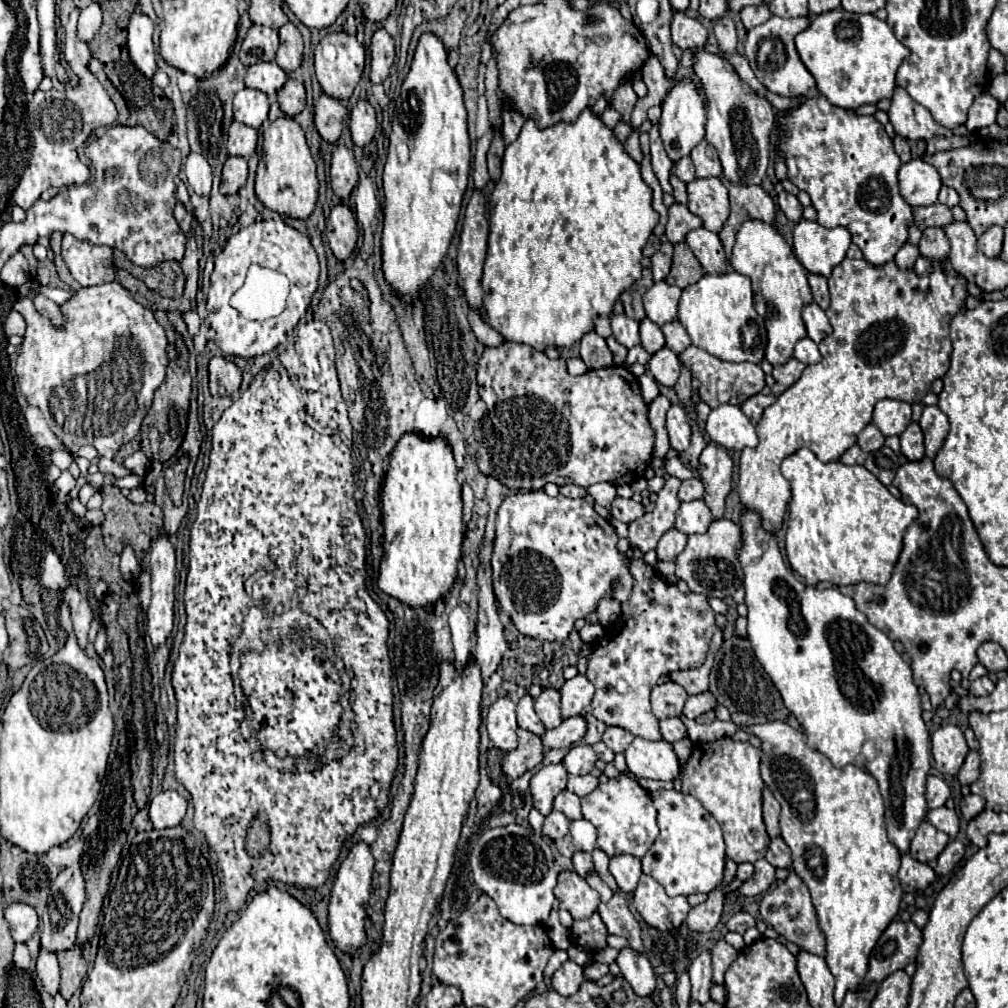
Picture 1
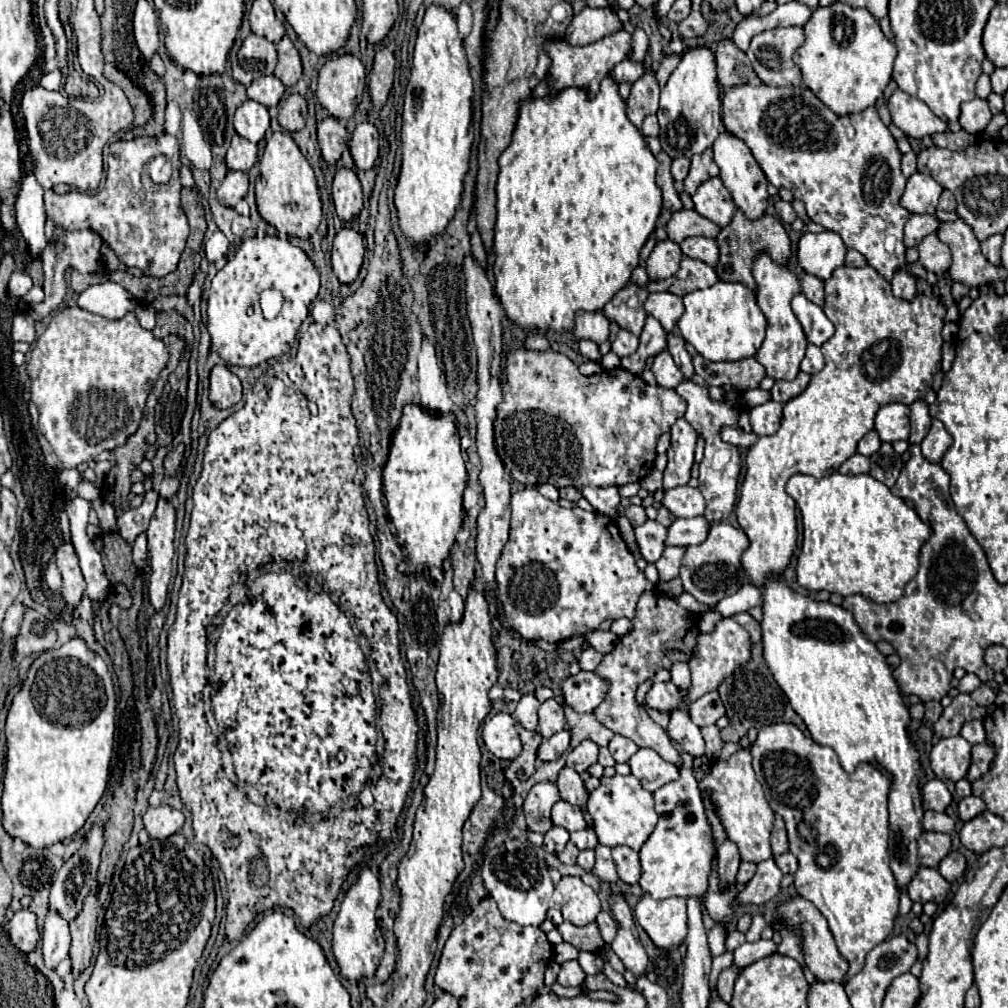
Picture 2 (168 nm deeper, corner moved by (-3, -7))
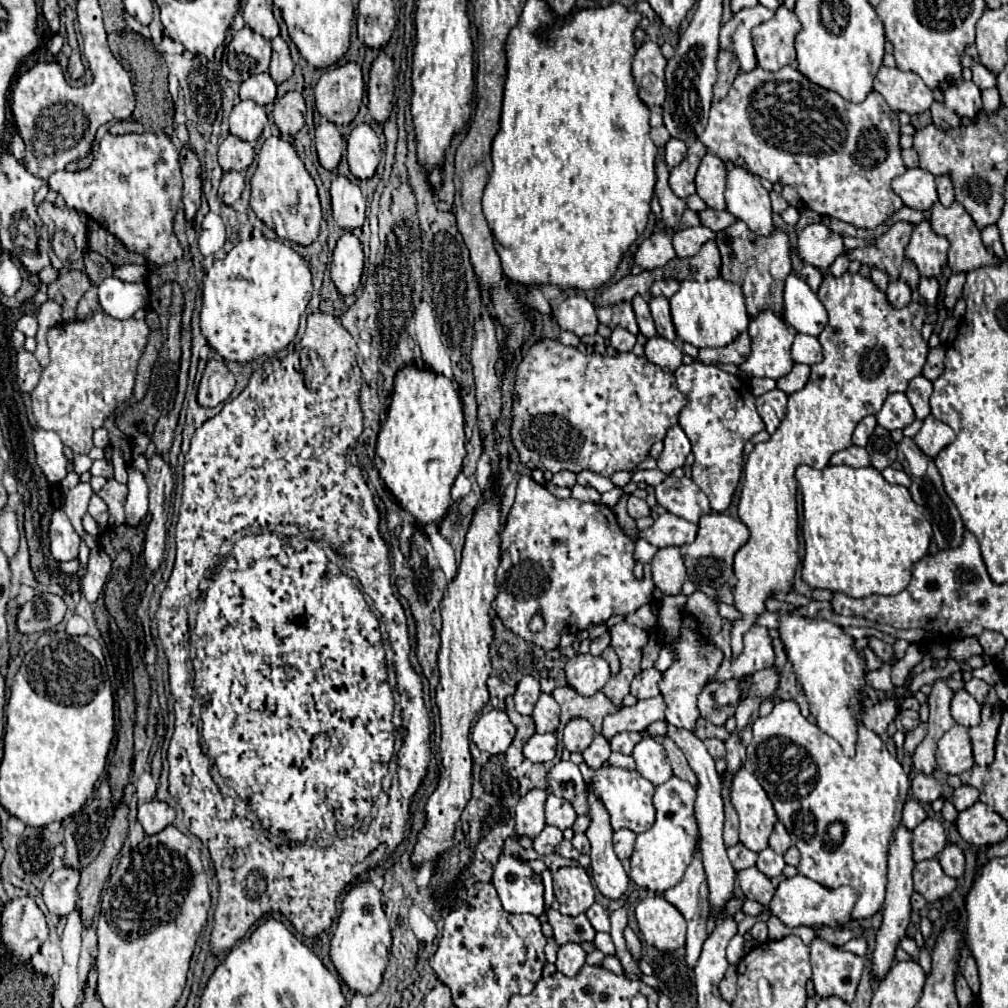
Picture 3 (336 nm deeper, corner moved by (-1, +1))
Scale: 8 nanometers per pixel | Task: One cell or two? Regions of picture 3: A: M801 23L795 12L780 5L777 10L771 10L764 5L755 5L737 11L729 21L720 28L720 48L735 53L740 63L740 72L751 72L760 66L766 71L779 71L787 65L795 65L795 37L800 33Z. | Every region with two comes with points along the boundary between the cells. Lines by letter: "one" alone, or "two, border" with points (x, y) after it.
A: two, border (776, 10), (770, 18), (757, 24), (751, 30), (751, 43), (758, 65)

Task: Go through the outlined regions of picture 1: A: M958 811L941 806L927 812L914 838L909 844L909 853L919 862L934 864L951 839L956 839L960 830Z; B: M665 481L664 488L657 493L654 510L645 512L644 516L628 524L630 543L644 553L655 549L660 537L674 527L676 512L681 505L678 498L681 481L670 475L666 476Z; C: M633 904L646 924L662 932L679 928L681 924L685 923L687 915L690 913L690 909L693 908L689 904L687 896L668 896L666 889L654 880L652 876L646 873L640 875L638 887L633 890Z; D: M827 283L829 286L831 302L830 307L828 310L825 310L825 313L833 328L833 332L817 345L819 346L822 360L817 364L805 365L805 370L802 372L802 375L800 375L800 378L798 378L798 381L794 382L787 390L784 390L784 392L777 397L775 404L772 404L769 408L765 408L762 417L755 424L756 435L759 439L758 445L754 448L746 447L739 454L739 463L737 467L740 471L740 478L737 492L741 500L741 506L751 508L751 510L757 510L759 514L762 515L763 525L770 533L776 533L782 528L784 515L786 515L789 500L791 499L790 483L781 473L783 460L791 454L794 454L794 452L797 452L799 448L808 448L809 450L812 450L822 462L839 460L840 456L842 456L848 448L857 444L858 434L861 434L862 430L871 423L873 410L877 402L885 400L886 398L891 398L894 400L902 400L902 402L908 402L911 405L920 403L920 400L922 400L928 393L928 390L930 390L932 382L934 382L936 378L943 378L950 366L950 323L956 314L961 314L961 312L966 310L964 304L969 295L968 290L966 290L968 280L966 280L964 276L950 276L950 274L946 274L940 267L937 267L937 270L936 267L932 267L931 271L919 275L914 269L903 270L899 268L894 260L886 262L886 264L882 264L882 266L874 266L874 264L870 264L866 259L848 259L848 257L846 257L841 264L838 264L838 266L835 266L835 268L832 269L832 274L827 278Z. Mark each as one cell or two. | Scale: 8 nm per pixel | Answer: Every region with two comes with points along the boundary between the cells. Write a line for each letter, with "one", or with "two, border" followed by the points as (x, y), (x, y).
A: two, border (926, 819), (939, 829), (951, 838)
B: one
C: one
D: one

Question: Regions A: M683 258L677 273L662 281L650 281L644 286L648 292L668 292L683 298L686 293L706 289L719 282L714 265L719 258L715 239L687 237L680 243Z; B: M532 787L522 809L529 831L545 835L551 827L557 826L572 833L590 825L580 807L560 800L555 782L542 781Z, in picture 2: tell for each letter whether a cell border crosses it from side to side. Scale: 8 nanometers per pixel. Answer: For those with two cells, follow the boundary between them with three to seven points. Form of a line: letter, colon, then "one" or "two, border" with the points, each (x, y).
A: two, border (684, 256), (703, 260), (713, 266)
B: two, border (559, 800), (550, 808), (550, 820), (554, 825)

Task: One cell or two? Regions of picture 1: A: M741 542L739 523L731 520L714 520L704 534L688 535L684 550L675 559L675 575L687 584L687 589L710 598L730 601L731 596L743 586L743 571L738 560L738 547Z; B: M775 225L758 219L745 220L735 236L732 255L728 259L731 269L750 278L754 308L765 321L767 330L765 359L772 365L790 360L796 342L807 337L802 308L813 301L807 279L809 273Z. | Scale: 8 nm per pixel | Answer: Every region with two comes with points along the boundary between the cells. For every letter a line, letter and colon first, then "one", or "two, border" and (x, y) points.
A: one
B: one

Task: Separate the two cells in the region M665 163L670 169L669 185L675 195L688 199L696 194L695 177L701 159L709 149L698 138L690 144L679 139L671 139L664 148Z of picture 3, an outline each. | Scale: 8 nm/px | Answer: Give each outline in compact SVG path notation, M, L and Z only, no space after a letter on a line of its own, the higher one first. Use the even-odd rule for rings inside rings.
M698 138L688 144L687 156L683 162L670 169L669 185L675 195L681 199L688 199L689 196L696 194L695 177L701 159L705 157L709 149L703 145Z
M671 139L665 145L664 149L665 153L663 160L665 160L669 169L674 169L676 165L683 162L684 157L687 156L688 144L679 141L679 139Z

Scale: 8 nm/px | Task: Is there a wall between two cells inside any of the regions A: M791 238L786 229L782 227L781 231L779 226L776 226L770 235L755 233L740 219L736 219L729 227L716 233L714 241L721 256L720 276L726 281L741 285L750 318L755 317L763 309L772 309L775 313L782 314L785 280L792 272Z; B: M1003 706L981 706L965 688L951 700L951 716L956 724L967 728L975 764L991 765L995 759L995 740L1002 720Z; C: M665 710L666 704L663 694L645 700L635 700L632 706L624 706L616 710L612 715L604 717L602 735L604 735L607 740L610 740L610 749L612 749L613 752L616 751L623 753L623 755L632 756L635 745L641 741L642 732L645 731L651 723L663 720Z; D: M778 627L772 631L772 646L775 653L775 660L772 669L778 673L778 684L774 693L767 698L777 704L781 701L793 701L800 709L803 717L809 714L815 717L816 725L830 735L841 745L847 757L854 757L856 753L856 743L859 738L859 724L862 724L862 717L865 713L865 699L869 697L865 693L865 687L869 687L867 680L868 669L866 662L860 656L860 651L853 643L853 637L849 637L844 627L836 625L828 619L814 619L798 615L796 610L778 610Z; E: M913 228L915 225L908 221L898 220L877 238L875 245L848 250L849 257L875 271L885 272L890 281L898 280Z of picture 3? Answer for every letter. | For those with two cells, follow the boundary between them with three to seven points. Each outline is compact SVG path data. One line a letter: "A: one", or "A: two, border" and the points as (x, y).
A: one
B: two, border (982, 706), (980, 720), (968, 730)
C: two, border (641, 732), (621, 731), (610, 740)
D: two, border (776, 629), (786, 660), (791, 665), (795, 680), (800, 686), (810, 712)
E: one

